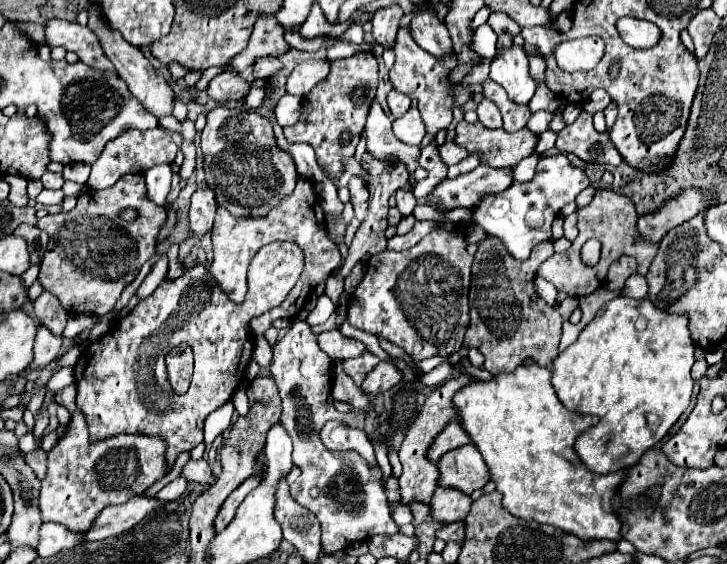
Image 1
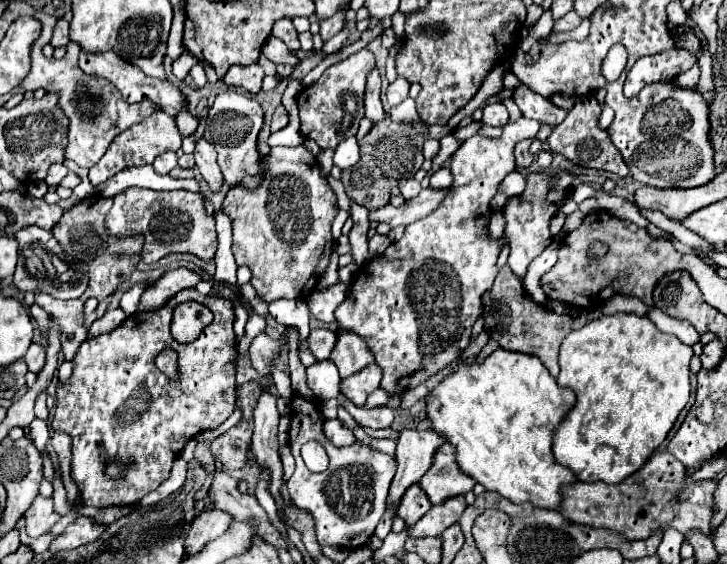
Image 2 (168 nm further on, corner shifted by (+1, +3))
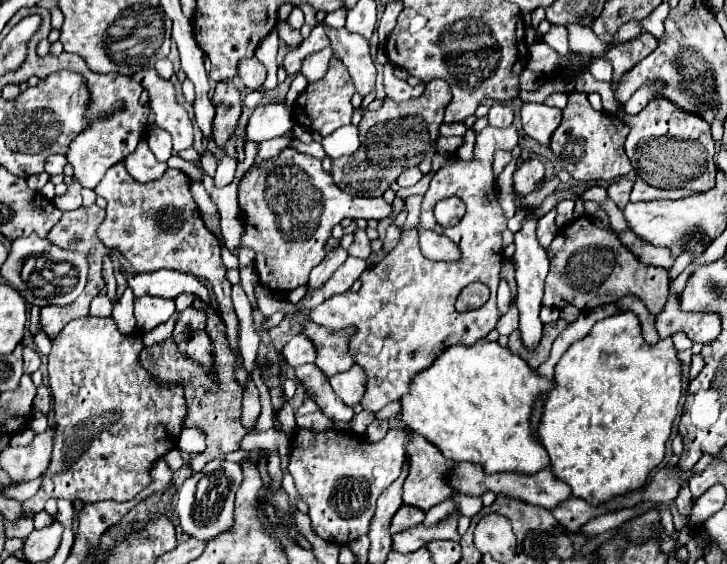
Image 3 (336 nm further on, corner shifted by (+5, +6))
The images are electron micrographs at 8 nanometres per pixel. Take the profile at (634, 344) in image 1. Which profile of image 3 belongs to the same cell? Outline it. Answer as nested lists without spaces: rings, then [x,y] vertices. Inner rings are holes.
[[[631,311],[615,313],[611,317],[597,321],[593,325],[593,329],[589,331],[589,335],[575,341],[563,353],[563,357],[555,365],[555,383],[557,383],[557,387],[549,393],[547,401],[543,403],[543,415],[541,415],[539,429],[537,429],[537,435],[539,435],[543,447],[547,449],[549,457],[551,457],[551,469],[553,469],[555,477],[571,485],[573,497],[581,497],[591,505],[599,505],[603,501],[609,501],[611,497],[625,495],[629,491],[639,489],[647,481],[647,475],[651,473],[651,469],[655,469],[663,461],[665,443],[671,435],[671,425],[673,425],[673,419],[677,415],[677,403],[681,397],[681,361],[677,359],[677,349],[673,347],[673,341],[671,339],[659,339],[655,345],[649,345],[649,343],[645,343],[643,335],[641,335],[641,325],[639,325],[639,319],[635,313],[631,313]]]

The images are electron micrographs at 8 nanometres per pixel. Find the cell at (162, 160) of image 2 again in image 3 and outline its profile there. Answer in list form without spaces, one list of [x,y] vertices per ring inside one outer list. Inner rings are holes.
[[[155,127],[155,131],[147,137],[147,143],[159,161],[167,161],[171,157],[171,135],[167,135],[161,127]]]

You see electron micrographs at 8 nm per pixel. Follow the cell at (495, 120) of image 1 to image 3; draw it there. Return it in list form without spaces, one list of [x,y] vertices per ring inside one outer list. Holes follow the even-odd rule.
[[[495,103],[489,109],[489,125],[493,127],[509,127],[513,123],[513,109],[503,103]]]

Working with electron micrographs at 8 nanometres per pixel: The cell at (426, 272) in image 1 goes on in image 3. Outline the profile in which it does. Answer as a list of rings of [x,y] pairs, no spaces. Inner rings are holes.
[[[489,125],[477,133],[473,159],[455,159],[453,163],[443,165],[431,179],[431,187],[421,205],[419,227],[437,229],[439,235],[447,235],[453,243],[457,243],[461,249],[459,261],[435,263],[425,259],[419,249],[417,229],[401,231],[399,245],[381,263],[363,271],[359,277],[359,291],[333,295],[311,311],[313,323],[325,325],[333,331],[345,327],[355,329],[355,335],[349,341],[349,353],[367,373],[367,389],[361,399],[363,409],[377,413],[387,403],[401,399],[411,389],[411,379],[415,379],[419,371],[425,371],[425,367],[431,367],[431,363],[439,357],[439,351],[455,343],[477,343],[495,327],[499,319],[499,311],[495,307],[499,267],[503,263],[501,233],[507,229],[507,219],[497,201],[493,159],[497,151],[513,151],[517,143],[519,129],[515,125],[503,129]],[[449,195],[459,195],[459,199],[467,205],[467,213],[455,227],[443,229],[433,217],[433,207]],[[473,281],[485,283],[491,289],[491,297],[483,307],[459,313],[455,309],[455,301],[461,289]]]

